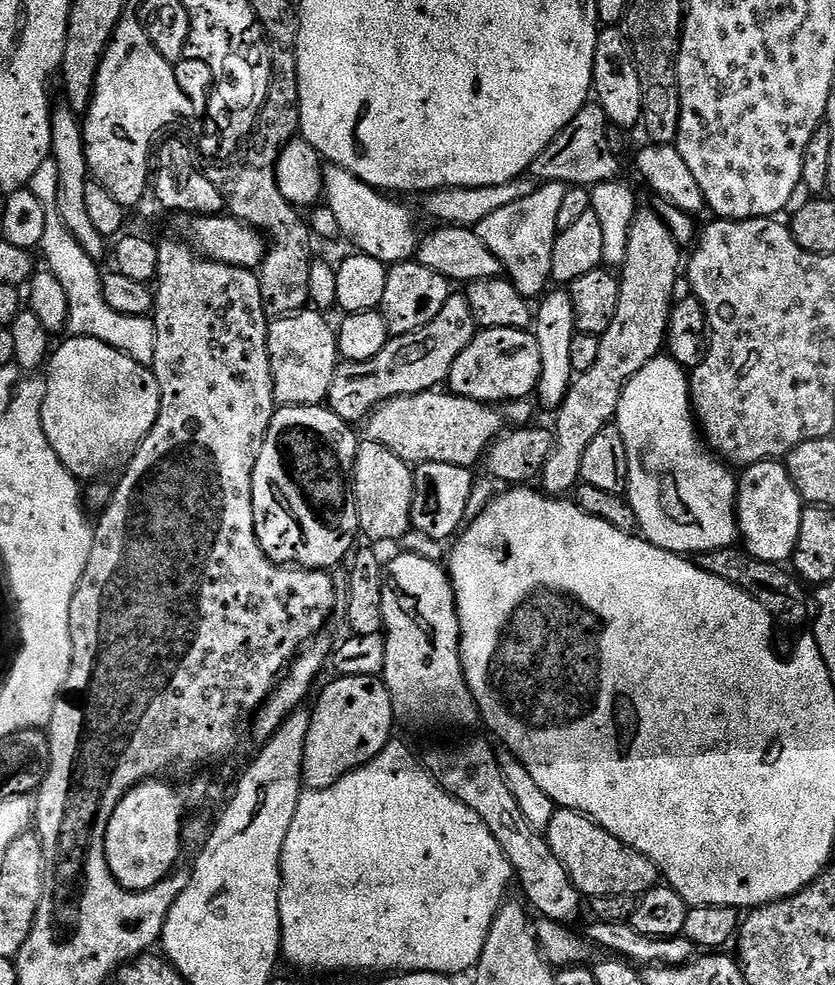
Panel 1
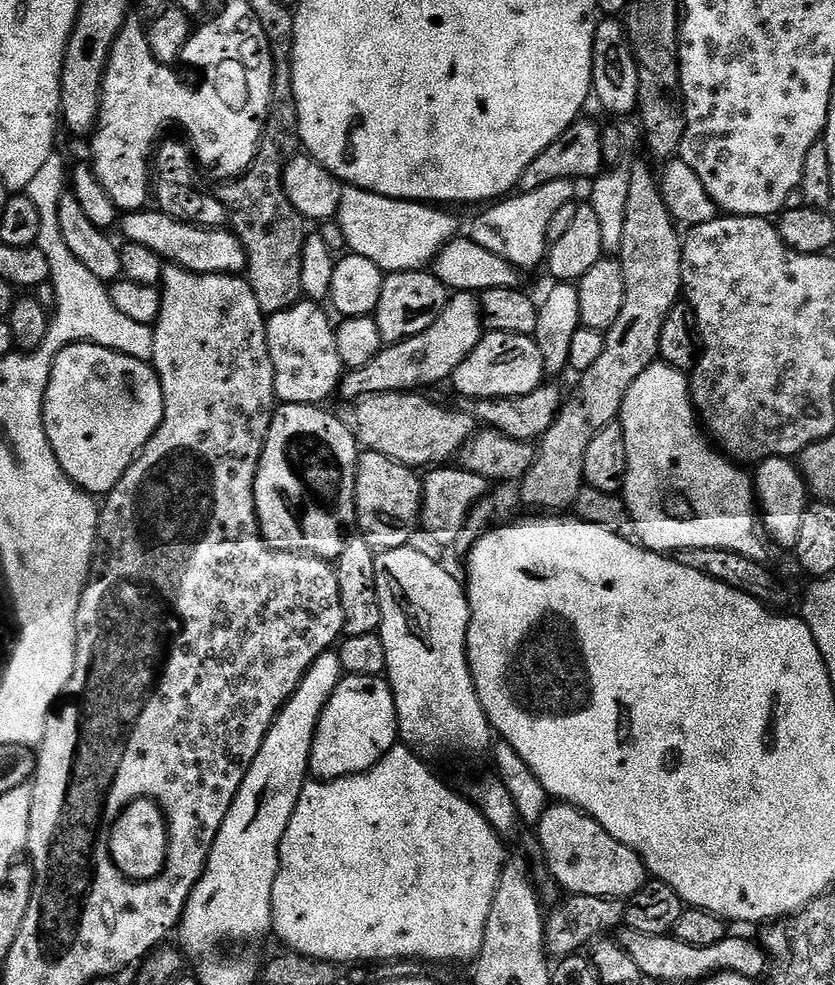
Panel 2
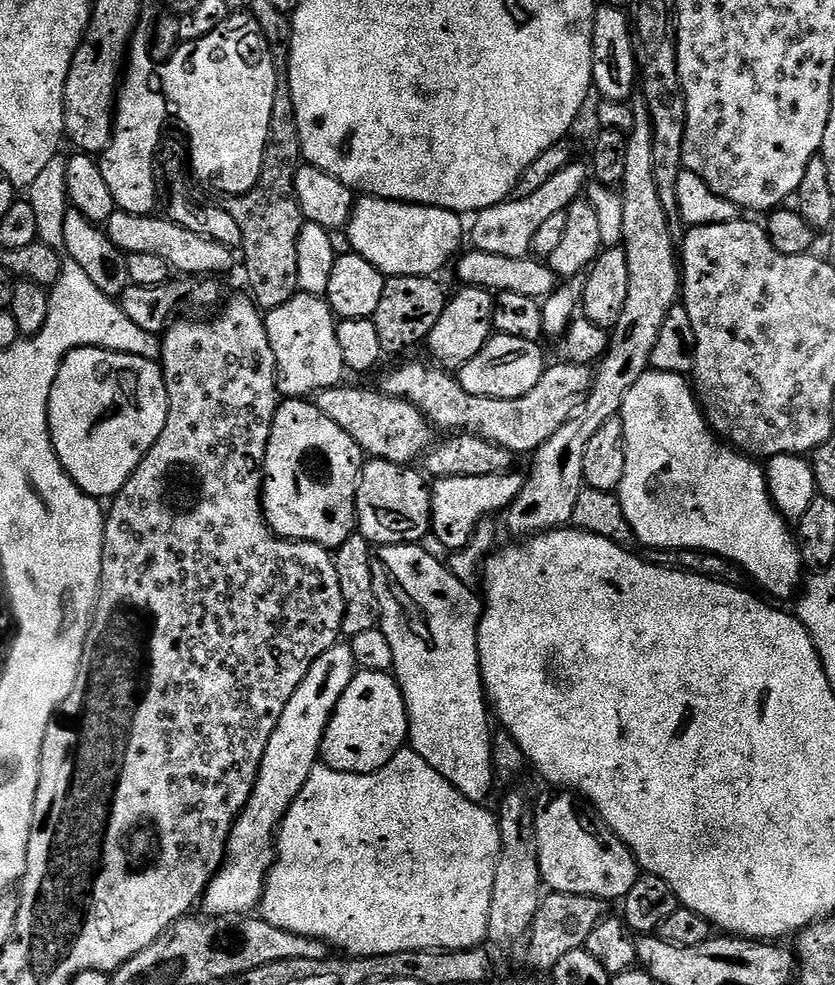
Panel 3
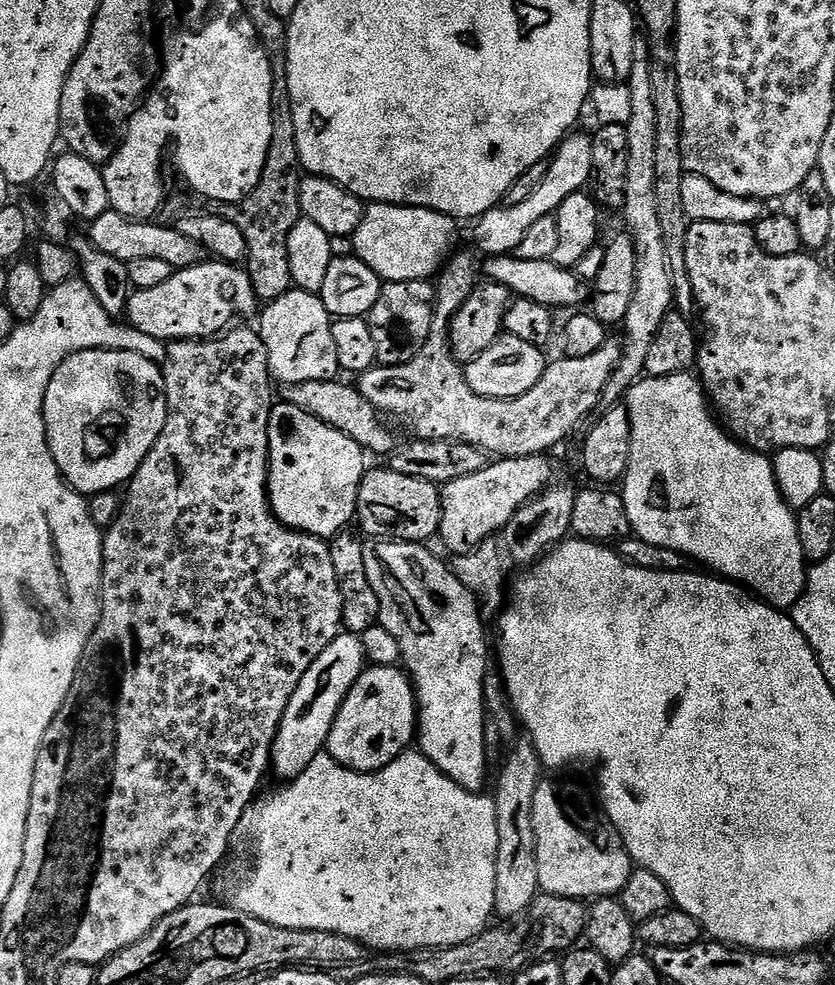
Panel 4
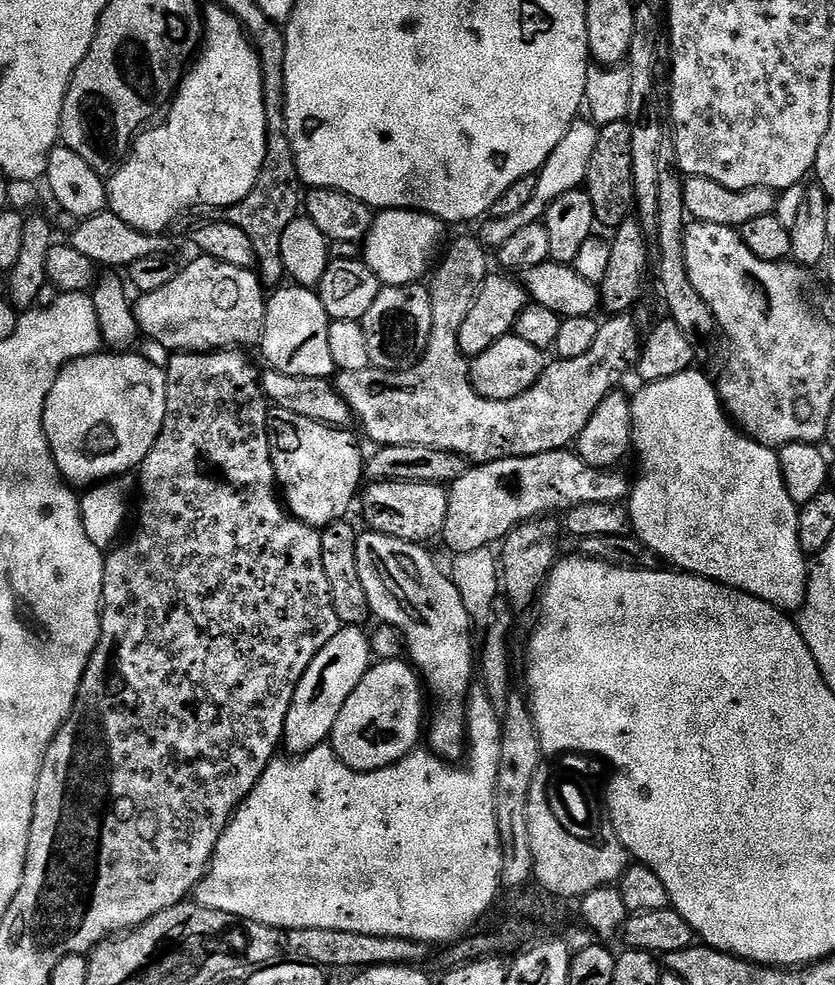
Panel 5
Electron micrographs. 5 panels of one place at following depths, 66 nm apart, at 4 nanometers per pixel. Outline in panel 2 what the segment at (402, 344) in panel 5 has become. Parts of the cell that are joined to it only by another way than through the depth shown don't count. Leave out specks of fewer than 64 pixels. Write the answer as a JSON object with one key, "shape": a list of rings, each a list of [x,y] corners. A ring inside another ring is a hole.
{"shape":[[[432,270],[414,272],[389,272],[382,282],[382,298],[378,298],[378,306],[374,319],[378,326],[378,334],[385,345],[397,344],[403,340],[414,338],[414,334],[422,334],[422,330],[430,330],[448,305],[449,288]]]}

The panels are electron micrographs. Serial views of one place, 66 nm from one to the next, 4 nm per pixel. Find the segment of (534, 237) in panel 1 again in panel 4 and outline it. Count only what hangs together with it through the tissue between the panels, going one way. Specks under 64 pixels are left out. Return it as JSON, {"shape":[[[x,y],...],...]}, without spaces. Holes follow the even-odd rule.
{"shape":[[[588,134],[587,136],[576,135],[569,135],[561,143],[548,164],[546,178],[542,178],[538,190],[534,190],[534,194],[530,194],[530,198],[526,198],[526,202],[491,208],[489,212],[482,214],[475,221],[476,244],[484,251],[485,257],[506,256],[515,253],[518,242],[522,242],[522,237],[529,232],[530,226],[534,226],[534,222],[553,215],[558,210],[558,206],[562,206],[562,202],[566,202],[566,198],[570,198],[570,194],[583,192],[589,187],[590,181],[593,179],[593,155],[591,153],[593,137]]]}

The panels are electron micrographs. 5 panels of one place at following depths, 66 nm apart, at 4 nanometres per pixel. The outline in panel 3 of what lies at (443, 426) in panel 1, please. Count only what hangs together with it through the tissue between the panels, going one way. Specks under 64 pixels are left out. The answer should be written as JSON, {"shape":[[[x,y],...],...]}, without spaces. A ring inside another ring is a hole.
{"shape":[[[337,386],[317,392],[314,403],[318,410],[322,410],[322,414],[326,414],[326,418],[330,418],[330,422],[342,426],[342,430],[346,430],[346,434],[350,434],[350,438],[354,438],[354,442],[358,442],[360,451],[365,457],[408,466],[419,461],[424,453],[432,447],[434,443],[433,425],[428,423],[425,416],[410,401],[400,400],[397,396],[388,396],[383,390],[371,392],[368,388],[344,387]]]}

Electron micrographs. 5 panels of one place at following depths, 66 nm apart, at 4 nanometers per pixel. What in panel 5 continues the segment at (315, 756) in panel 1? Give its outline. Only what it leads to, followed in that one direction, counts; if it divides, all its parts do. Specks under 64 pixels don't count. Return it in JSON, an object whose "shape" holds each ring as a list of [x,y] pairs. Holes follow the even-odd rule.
{"shape":[[[403,659],[373,663],[362,682],[354,686],[354,694],[346,698],[346,706],[342,706],[342,714],[338,714],[338,722],[334,722],[332,727],[330,743],[336,751],[336,757],[355,772],[378,772],[391,768],[408,753],[417,751],[419,744],[416,743],[422,740],[422,733],[426,728],[424,696],[426,700],[425,685],[411,663]]]}

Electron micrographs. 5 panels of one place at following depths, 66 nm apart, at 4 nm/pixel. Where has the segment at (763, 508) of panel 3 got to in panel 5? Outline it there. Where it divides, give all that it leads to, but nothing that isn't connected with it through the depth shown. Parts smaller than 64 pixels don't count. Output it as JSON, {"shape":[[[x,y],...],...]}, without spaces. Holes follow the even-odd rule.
{"shape":[[[689,370],[682,374],[674,374],[674,378],[659,380],[653,384],[644,384],[637,396],[631,397],[632,401],[632,447],[634,456],[640,459],[640,477],[634,480],[630,488],[630,495],[626,507],[632,516],[632,532],[637,540],[651,550],[661,561],[668,560],[673,569],[681,572],[690,572],[694,576],[704,576],[719,584],[742,590],[754,598],[764,600],[767,604],[774,605],[779,612],[789,614],[799,613],[804,607],[808,597],[808,569],[809,557],[805,556],[802,546],[798,542],[798,518],[800,509],[790,498],[786,490],[786,482],[782,478],[779,455],[773,449],[762,446],[756,440],[745,436],[735,424],[720,402],[720,393],[717,385],[712,384],[697,370]]]}

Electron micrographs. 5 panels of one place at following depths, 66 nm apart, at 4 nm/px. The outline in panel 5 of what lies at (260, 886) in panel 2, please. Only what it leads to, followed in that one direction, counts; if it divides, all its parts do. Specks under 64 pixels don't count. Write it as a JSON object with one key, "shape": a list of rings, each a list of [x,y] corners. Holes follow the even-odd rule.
{"shape":[[[360,626],[341,627],[340,632],[334,634],[334,638],[330,638],[322,650],[318,650],[306,674],[302,674],[286,714],[282,744],[292,751],[289,753],[309,752],[331,737],[334,722],[338,722],[338,714],[342,714],[342,706],[346,706],[346,698],[354,694],[354,686],[362,682],[374,660],[369,633],[364,631]]]}

